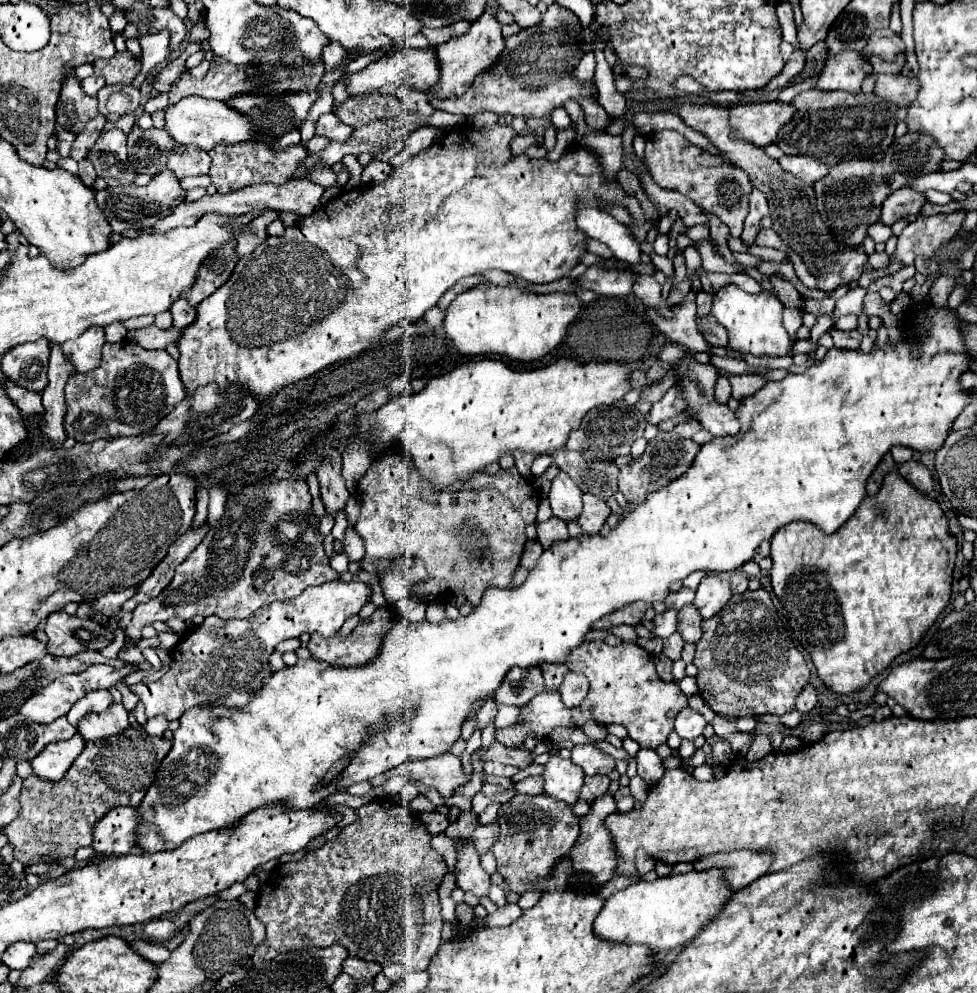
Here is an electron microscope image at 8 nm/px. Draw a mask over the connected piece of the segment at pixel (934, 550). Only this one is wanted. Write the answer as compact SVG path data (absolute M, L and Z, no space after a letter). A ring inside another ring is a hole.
M896 472L886 474L880 492L866 498L834 534L824 534L812 522L796 520L772 536L772 590L784 606L798 642L812 656L818 676L830 690L838 694L860 690L898 654L920 642L950 602L956 548L956 538L938 502L916 492Z

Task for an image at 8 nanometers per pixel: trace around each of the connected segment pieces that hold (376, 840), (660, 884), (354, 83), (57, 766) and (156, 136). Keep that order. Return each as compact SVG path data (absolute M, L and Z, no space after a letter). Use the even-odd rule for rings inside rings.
M378 800L378 802L370 802L360 810L360 818L356 822L352 822L350 826L342 828L338 838L328 840L324 846L310 850L302 860L292 860L286 864L280 864L278 870L272 874L272 878L260 888L258 896L256 896L256 916L260 922L264 922L266 926L266 940L262 942L262 946L258 948L258 952L252 956L252 962L264 962L264 960L272 960L272 956L282 956L288 952L296 952L300 948L328 948L332 944L340 944L344 946L350 956L362 958L362 960L372 960L372 962L400 962L404 966L416 968L416 970L424 970L430 962L430 958L436 954L440 942L442 942L442 916L440 916L440 902L438 902L438 886L442 882L442 876L446 874L446 862L444 858L430 846L430 832L426 830L426 826L422 824L420 816L414 814L410 808L406 808L404 804L398 804L394 800Z
M716 868L706 872L690 870L688 874L656 878L652 882L640 880L604 900L594 920L594 934L606 942L642 944L656 956L690 942L732 894L732 890L724 888L722 874Z
M406 46L402 50L398 50L392 56L386 58L378 58L374 62L370 62L364 70L354 72L354 74L344 74L342 80L346 82L346 90L350 96L370 96L372 92L380 92L382 96L396 96L396 92L402 86L412 86L414 90L426 90L428 86L436 84L440 72L438 72L438 62L436 62L436 54L434 50L416 50L412 46Z
M74 734L66 742L48 744L44 752L40 752L40 756L32 760L34 774L44 780L60 780L68 772L76 756L80 756L80 752L84 750L84 744L86 742L80 734Z
M134 124L132 132L128 134L130 166L134 166L140 174L162 172L166 168L170 152L184 152L184 146L180 146L162 128L144 130L138 124Z

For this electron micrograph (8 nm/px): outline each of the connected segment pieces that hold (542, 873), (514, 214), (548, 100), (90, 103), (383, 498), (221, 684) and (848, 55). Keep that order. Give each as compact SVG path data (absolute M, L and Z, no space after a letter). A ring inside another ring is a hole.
M516 794L512 800L500 806L498 810L498 824L500 824L500 838L490 848L498 872L504 878L510 892L524 894L528 890L538 890L538 882L546 880L556 862L568 856L570 848L574 846L580 834L580 818L574 814L572 806L552 800L546 794L538 796L524 796Z
M494 126L488 134L470 130L470 128L462 128L462 130L454 130L450 132L446 138L442 138L440 142L432 144L428 150L412 156L404 166L396 168L390 172L390 176L376 184L376 186L368 186L368 188L352 188L342 192L340 198L334 198L332 202L326 204L326 208L316 210L312 216L306 216L300 226L290 226L286 228L286 232L282 236L268 236L266 242L262 242L250 256L240 258L232 278L222 284L212 296L208 296L206 300L202 300L196 306L196 320L192 326L182 330L182 336L178 338L176 346L180 350L180 358L178 358L178 370L180 370L180 380L186 388L186 394L192 396L192 392L196 392L196 388L206 386L206 384L218 384L222 390L228 390L230 386L236 386L248 394L252 394L256 400L266 400L272 394L280 392L284 386L300 382L308 376L314 376L316 372L324 370L326 366L340 362L340 360L348 360L372 346L376 346L382 338L384 332L388 328L392 328L394 324L398 324L400 320L420 320L424 316L426 310L430 310L432 306L436 306L438 298L452 288L460 278L472 276L472 274L480 274L484 270L504 270L510 274L516 274L520 278L524 278L526 282L532 284L548 284L554 282L558 278L568 276L570 268L578 262L578 256L584 252L584 240L586 236L576 228L574 216L576 216L576 202L578 200L586 200L594 206L598 206L600 200L604 202L620 202L622 206L626 206L636 222L636 228L630 228L632 236L642 242L646 240L646 234L652 226L650 220L646 220L638 200L634 196L624 194L624 190L616 184L616 182L606 182L602 176L602 170L598 166L598 160L594 158L594 154L590 154L588 150L584 150L582 146L570 146L568 152L558 160L558 162L546 162L546 160L528 160L524 154L514 156L510 152L510 140L516 136L516 132L510 126Z
M572 26L560 28L522 28L514 36L504 38L504 52L498 56L498 62L478 76L468 92L462 96L446 98L446 100L430 100L436 110L444 110L450 114L460 116L474 116L480 112L494 112L498 116L512 114L522 118L550 118L552 110L562 106L566 100L576 100L586 116L586 124L592 130L606 132L610 126L610 116L598 104L594 80L576 80L572 78L570 70L576 68L582 52L580 52L580 38L572 32Z
M74 72L66 74L66 80L62 84L60 100L56 104L56 122L74 134L80 134L88 120L96 118L98 112L98 98L90 98L82 92L80 80L76 80Z
M392 448L376 458L358 482L362 508L354 530L366 548L362 568L380 578L384 598L394 604L408 596L460 594L476 606L484 588L506 588L524 552L524 528L536 522L540 492L516 468L492 476L482 472L464 482L454 482L440 492L438 504L420 500L420 482L420 474L404 448ZM402 556L420 558L428 572L426 580L416 580L412 586L400 572L394 572L390 564ZM376 560L386 560L388 568L378 570Z
M330 580L320 586L308 586L300 596L268 604L244 620L222 620L218 616L204 618L202 626L194 628L172 652L170 668L154 682L130 686L140 696L146 716L164 714L168 720L180 716L194 706L226 706L242 708L274 674L268 664L274 648L286 638L296 638L302 632L318 632L332 636L342 628L346 618L358 614L368 602L370 588L362 582Z
M838 52L828 54L828 60L822 68L818 88L820 90L844 90L860 92L860 84L866 74L870 74L870 64L860 58L860 52Z

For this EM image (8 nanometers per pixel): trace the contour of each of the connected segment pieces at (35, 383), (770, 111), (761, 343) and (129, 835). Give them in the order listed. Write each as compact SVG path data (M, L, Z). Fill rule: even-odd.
M36 340L32 344L20 344L12 350L8 350L2 358L2 372L18 382L20 386L42 392L48 384L46 370L48 370L48 358L50 358L50 342L48 340Z
M750 102L734 104L730 110L732 138L766 146L776 140L778 130L792 118L794 108L782 102Z
M726 284L714 294L712 316L728 332L728 350L748 352L754 356L786 356L792 350L792 338L782 326L784 304L770 292L746 294L736 284Z
M114 808L94 826L94 848L100 856L122 856L136 846L138 808Z

